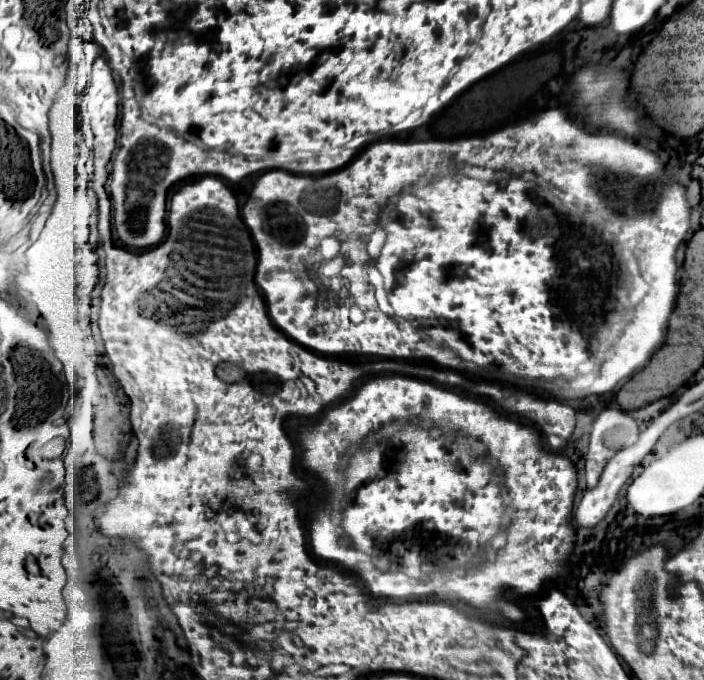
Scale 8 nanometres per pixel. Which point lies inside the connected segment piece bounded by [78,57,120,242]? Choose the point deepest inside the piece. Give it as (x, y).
(97, 125)

